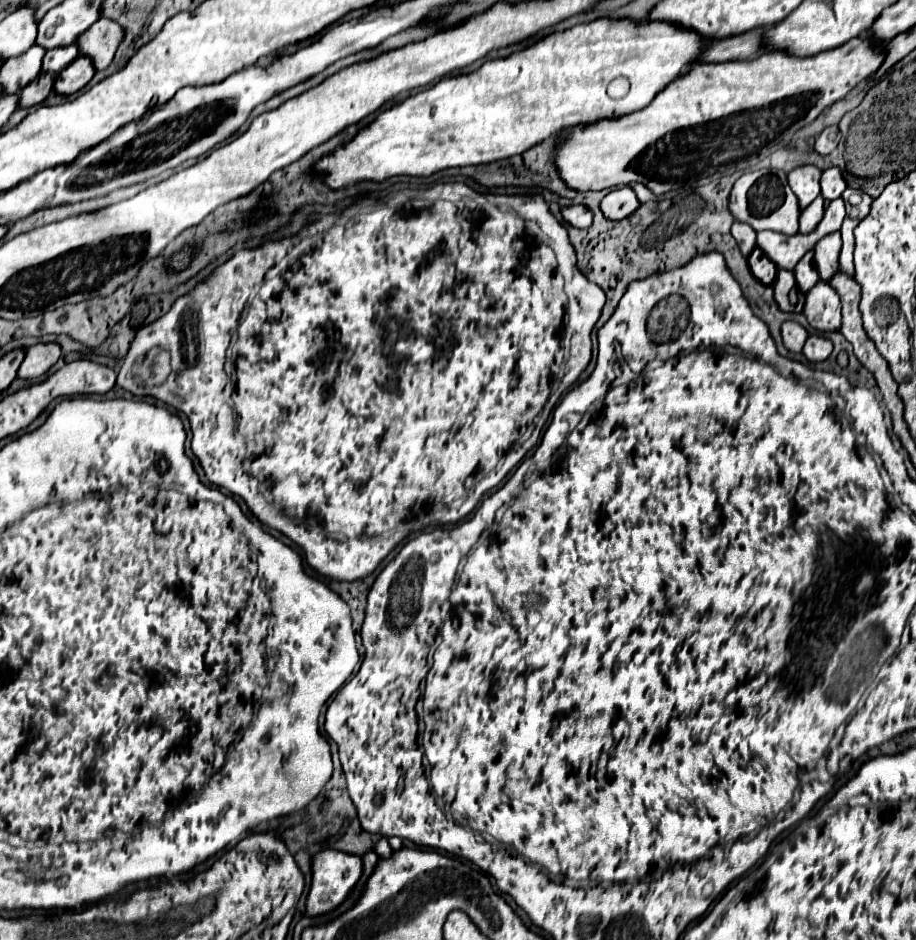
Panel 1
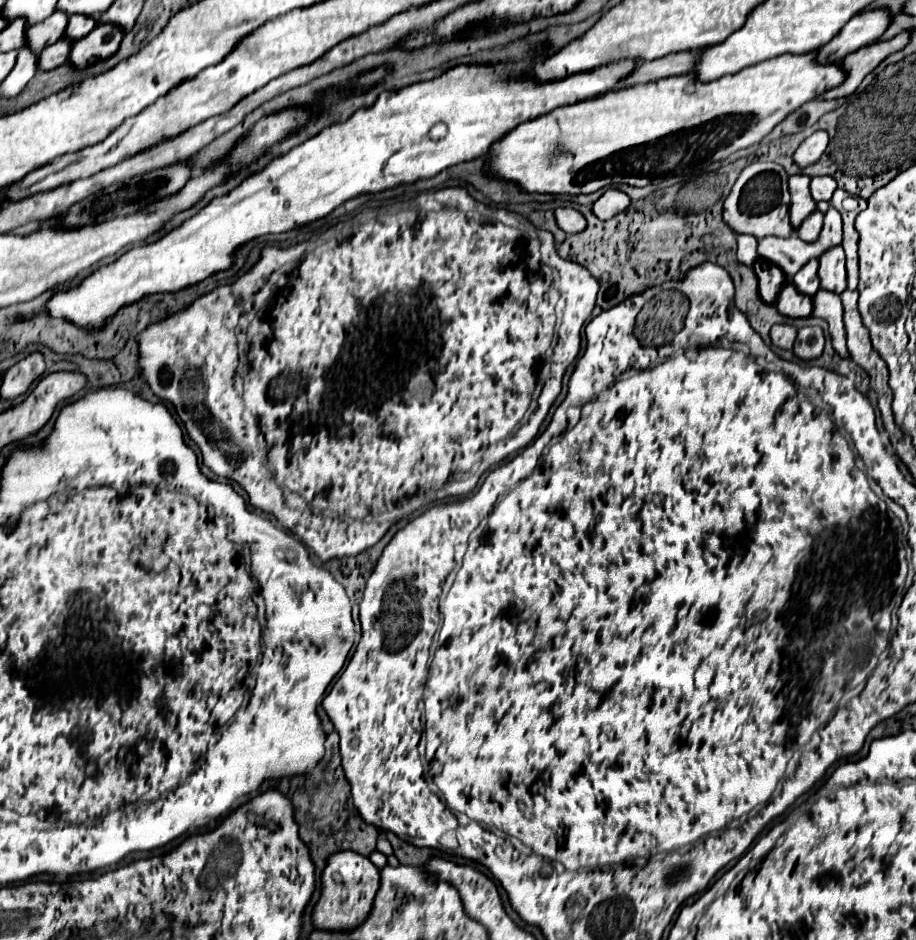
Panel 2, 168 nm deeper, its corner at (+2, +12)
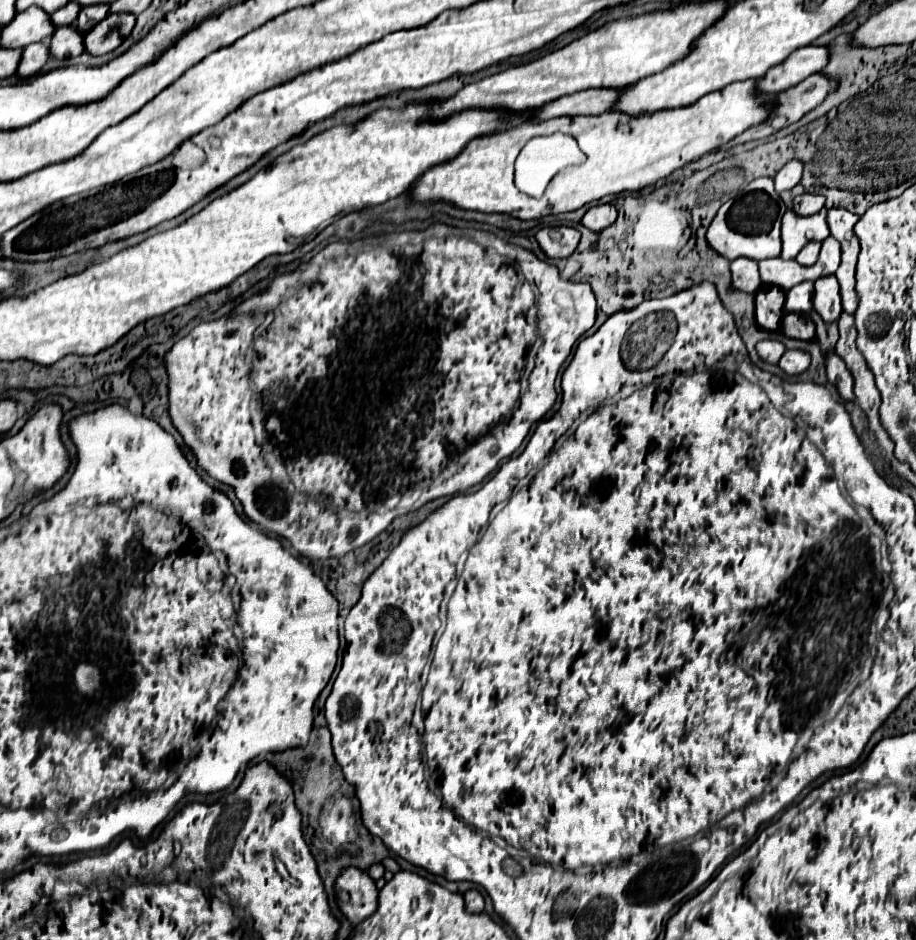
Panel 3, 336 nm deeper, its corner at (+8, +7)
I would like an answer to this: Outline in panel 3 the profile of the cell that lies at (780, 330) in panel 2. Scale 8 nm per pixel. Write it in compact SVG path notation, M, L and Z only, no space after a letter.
M762 340L758 346L756 346L756 352L758 356L764 360L764 362L770 362L770 364L778 364L778 360L782 358L784 354L784 344L778 342L778 340Z

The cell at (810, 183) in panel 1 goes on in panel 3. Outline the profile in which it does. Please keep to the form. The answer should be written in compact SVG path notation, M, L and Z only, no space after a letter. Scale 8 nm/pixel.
M792 208L782 218L782 258L792 260L808 242L824 242L830 236L826 214L798 216Z

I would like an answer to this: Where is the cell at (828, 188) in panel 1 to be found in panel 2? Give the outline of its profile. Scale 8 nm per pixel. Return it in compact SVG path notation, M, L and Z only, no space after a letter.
M832 175L814 177L810 183L810 193L814 201L830 201L834 189L836 189L836 179Z

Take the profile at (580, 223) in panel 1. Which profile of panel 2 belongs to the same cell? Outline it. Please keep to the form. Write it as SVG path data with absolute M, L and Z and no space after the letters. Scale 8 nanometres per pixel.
M558 207L556 221L558 221L560 229L564 229L564 233L578 233L586 227L584 215L572 207Z

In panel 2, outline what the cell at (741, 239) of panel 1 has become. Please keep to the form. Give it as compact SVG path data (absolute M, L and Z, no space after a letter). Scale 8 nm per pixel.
M738 233L736 239L738 239L738 261L740 263L746 263L746 265L752 265L758 259L758 253L756 253L756 237Z

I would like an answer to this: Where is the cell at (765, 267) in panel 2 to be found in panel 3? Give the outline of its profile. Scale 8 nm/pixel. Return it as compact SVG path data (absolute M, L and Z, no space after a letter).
M762 288L756 296L756 320L764 330L780 330L784 314L784 292L780 288Z

